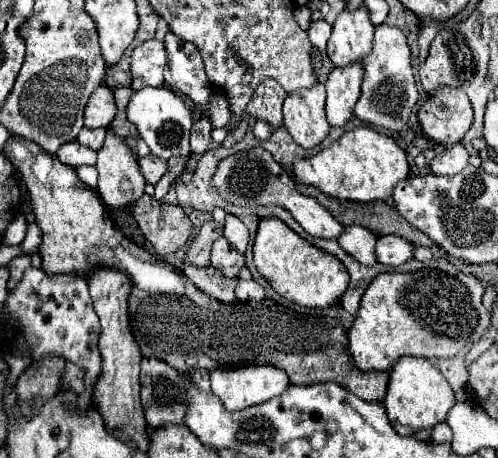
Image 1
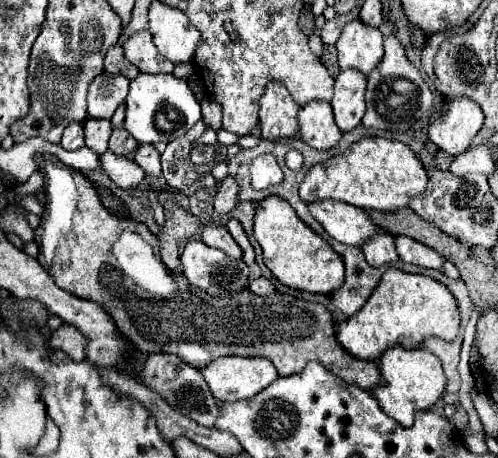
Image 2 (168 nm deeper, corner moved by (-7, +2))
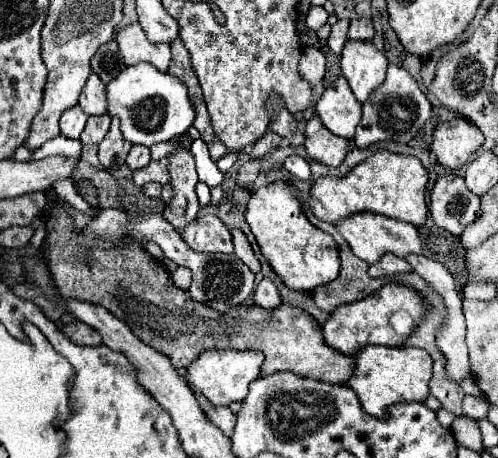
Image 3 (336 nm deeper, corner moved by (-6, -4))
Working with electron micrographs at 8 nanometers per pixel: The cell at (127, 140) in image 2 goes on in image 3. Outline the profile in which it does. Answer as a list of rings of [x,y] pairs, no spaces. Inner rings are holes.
[[[113,117],[109,133],[99,143],[99,161],[101,161],[103,169],[107,169],[107,171],[119,169],[125,163],[129,149],[131,149],[131,143],[127,143],[127,139],[123,139],[121,129],[119,129],[119,119]]]

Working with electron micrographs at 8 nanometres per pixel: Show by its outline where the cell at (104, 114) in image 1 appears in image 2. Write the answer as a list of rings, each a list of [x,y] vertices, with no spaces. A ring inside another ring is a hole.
[[[102,73],[96,77],[88,89],[88,117],[112,119],[116,107],[126,99],[128,83],[124,75]]]

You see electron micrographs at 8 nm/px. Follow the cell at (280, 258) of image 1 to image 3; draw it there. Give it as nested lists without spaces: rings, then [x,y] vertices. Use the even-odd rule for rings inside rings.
[[[275,181],[267,187],[251,191],[251,199],[245,209],[245,221],[253,231],[263,257],[289,289],[313,291],[315,287],[325,285],[339,275],[341,261],[333,237],[307,221],[297,191],[291,183]]]

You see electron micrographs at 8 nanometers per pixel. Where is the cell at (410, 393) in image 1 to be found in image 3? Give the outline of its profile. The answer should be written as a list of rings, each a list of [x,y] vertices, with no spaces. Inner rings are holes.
[[[365,345],[355,353],[355,371],[347,385],[359,395],[363,411],[373,417],[385,417],[387,407],[399,401],[425,401],[429,395],[433,359],[427,351],[415,347],[377,347]]]

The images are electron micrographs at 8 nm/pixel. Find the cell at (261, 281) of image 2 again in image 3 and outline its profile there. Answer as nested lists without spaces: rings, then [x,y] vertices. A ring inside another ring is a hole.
[[[263,277],[263,281],[257,285],[257,289],[255,289],[255,293],[253,293],[253,299],[255,299],[255,303],[257,303],[259,307],[269,309],[269,311],[281,305],[279,291],[277,291],[275,283],[273,283],[271,279],[267,279],[267,277]]]

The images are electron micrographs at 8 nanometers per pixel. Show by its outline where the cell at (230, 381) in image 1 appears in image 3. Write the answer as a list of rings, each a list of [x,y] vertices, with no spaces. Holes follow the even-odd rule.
[[[207,349],[201,351],[195,363],[187,367],[187,381],[203,393],[213,405],[229,405],[231,401],[243,401],[247,387],[253,379],[257,379],[261,373],[263,353],[259,351],[215,351]]]

